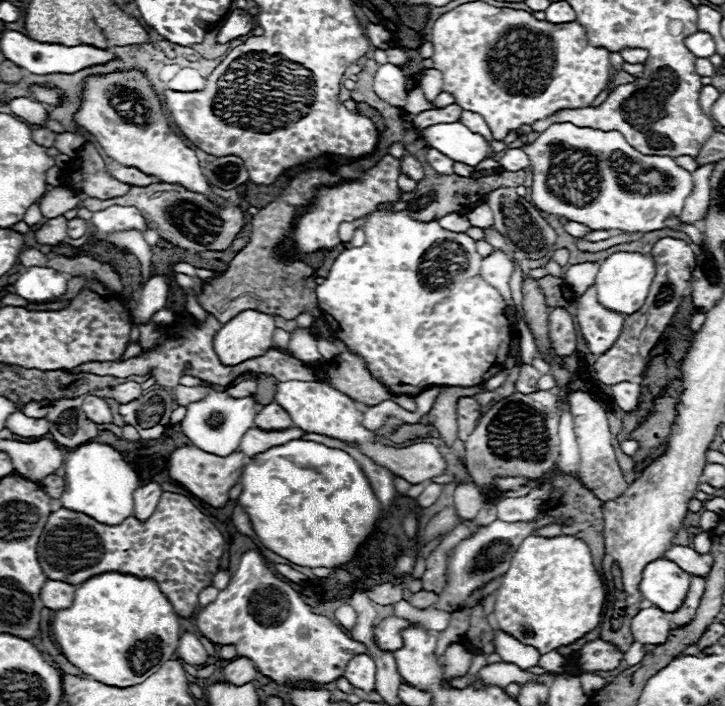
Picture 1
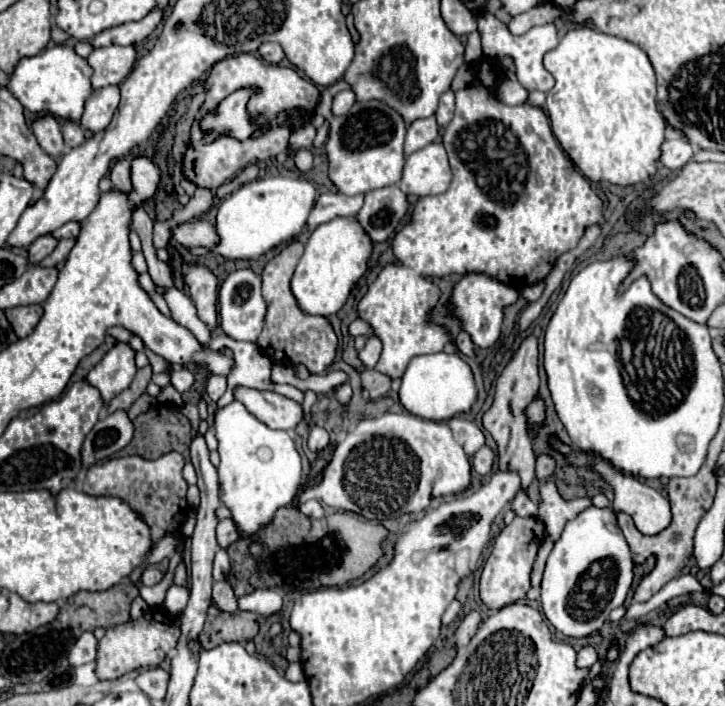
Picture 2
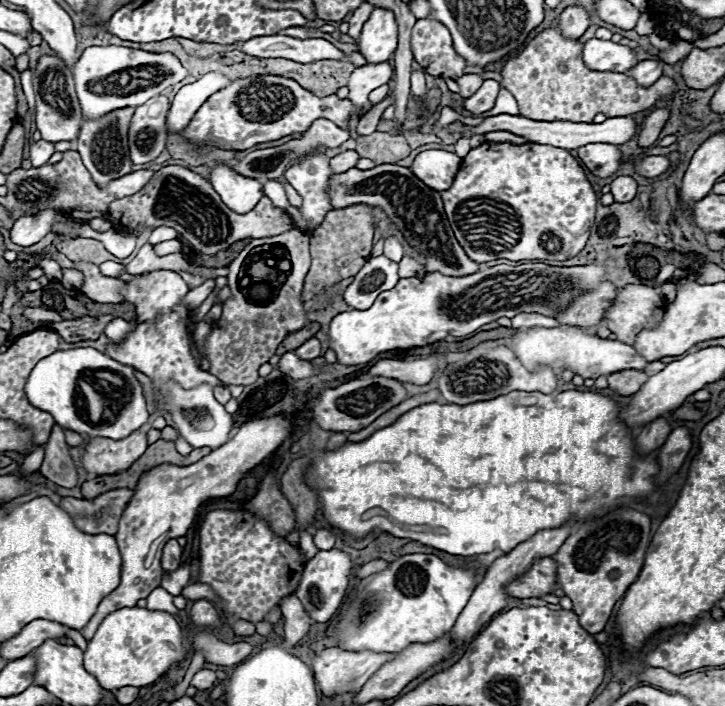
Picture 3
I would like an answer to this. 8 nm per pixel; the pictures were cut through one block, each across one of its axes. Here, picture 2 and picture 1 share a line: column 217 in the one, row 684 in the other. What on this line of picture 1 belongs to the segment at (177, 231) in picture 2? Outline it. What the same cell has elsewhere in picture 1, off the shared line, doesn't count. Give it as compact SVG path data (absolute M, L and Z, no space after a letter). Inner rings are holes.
M234 658L224 666L222 674L224 674L226 682L230 682L234 686L242 686L256 678L256 666L248 658Z

